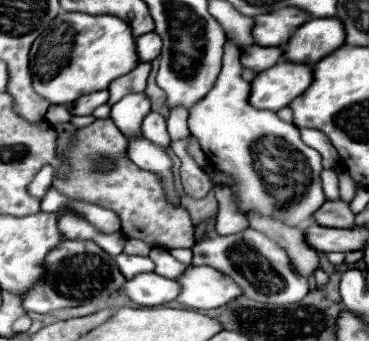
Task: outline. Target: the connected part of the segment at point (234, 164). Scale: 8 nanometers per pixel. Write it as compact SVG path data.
M227 40L221 74L213 90L191 108L189 130L197 136L215 170L231 176L233 182L227 186L241 214L255 212L287 226L307 226L305 222L311 222L315 212L327 202L321 186L321 154L303 144L295 124L279 120L275 112L251 108L247 102L249 82L241 78L239 52L237 44Z

